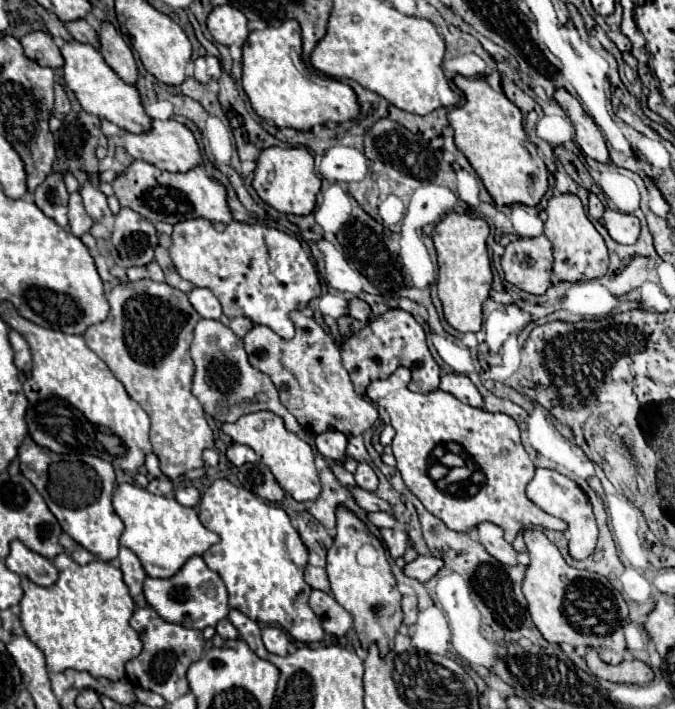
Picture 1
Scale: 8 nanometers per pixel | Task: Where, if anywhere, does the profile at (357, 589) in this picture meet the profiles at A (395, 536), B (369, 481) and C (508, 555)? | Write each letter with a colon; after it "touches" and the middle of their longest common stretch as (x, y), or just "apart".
A: touches (385, 546)
B: apart
C: apart

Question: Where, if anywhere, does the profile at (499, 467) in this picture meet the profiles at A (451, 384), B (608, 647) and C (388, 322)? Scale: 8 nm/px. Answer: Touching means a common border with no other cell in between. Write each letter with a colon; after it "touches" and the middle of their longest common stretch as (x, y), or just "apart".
A: touches (459, 399)
B: touches (532, 527)
C: touches (408, 383)

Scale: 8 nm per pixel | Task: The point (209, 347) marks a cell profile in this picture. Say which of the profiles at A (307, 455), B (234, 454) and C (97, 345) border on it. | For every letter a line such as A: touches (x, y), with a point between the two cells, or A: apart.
A: touches (260, 411)
B: apart
C: touches (194, 371)

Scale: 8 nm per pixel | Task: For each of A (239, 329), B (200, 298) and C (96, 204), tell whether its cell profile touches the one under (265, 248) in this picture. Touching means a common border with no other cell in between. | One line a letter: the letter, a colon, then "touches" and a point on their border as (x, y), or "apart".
A: touches (246, 316)
B: touches (213, 295)
C: apart

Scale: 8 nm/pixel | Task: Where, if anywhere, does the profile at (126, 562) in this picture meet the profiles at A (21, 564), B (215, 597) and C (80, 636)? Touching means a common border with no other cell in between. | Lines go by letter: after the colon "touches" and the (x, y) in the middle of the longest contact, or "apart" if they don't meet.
A: apart
B: touches (143, 584)
C: touches (123, 580)

